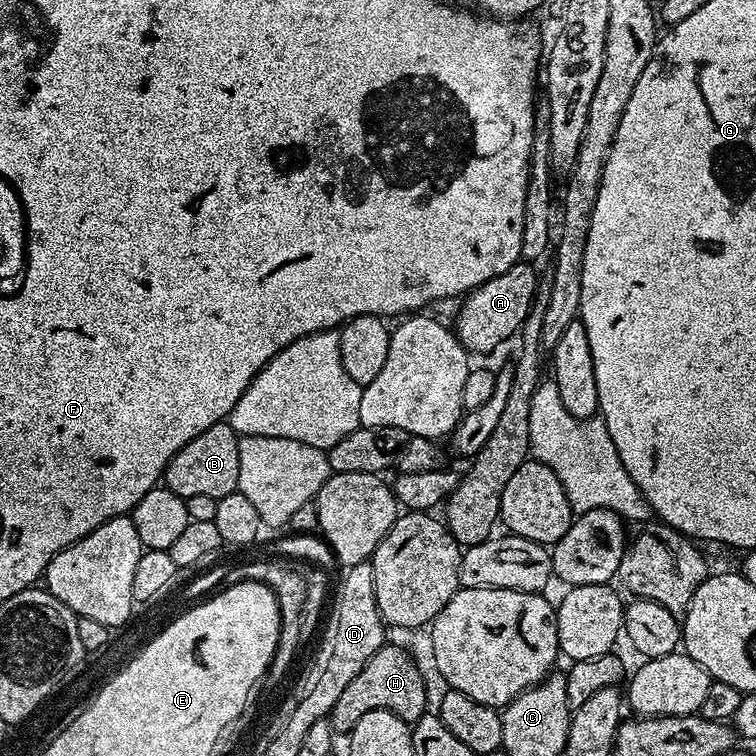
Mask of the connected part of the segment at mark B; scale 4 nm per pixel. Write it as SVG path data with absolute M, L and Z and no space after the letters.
M228 422L210 426L210 430L202 430L202 434L198 434L198 438L186 442L186 446L182 446L182 450L178 450L178 454L174 454L174 458L170 458L170 462L164 468L163 487L170 489L184 500L195 498L198 494L207 494L209 498L221 500L226 494L237 491L239 486L239 440L240 436Z

